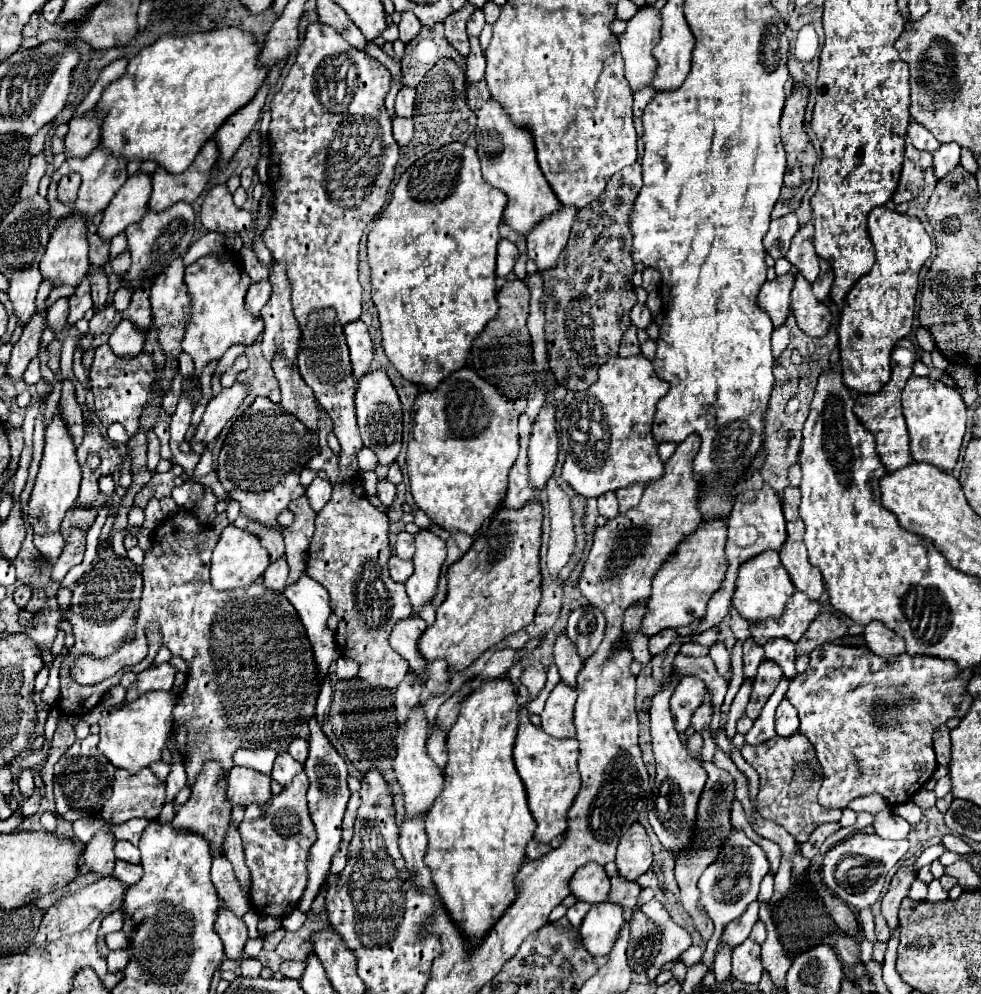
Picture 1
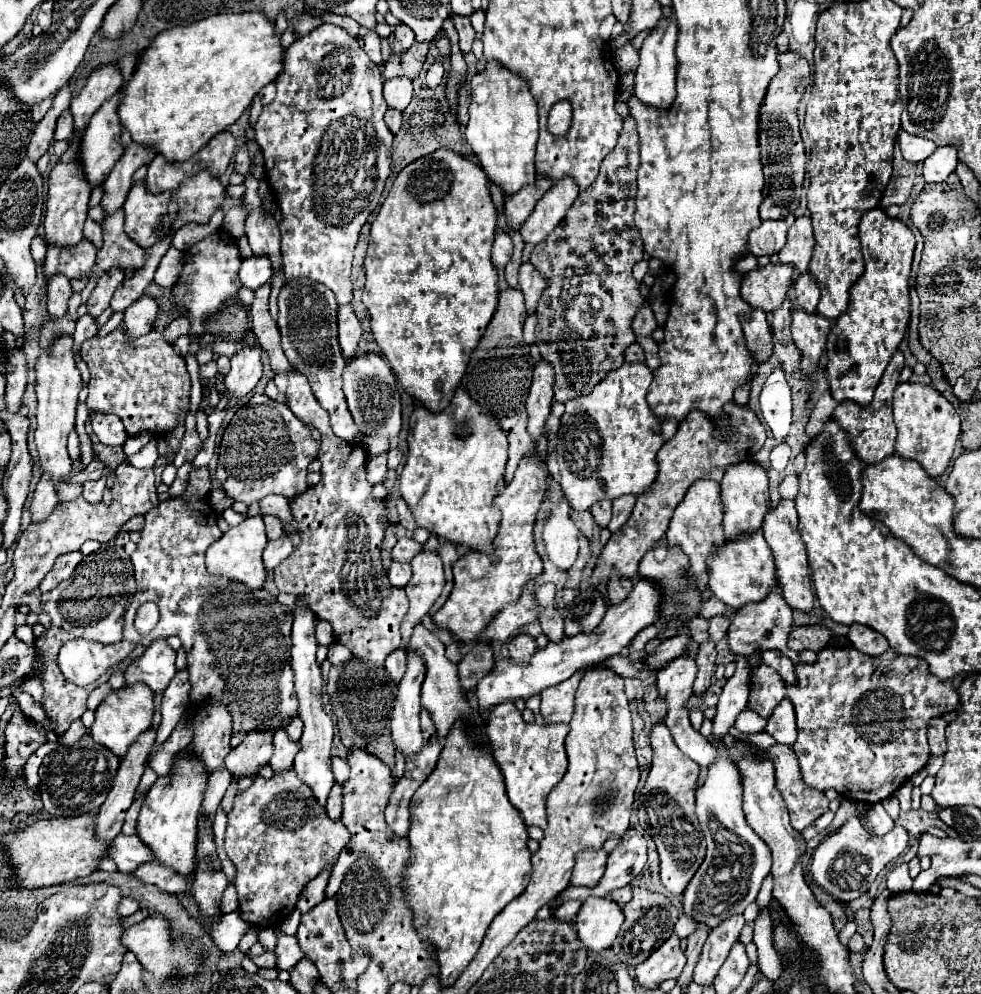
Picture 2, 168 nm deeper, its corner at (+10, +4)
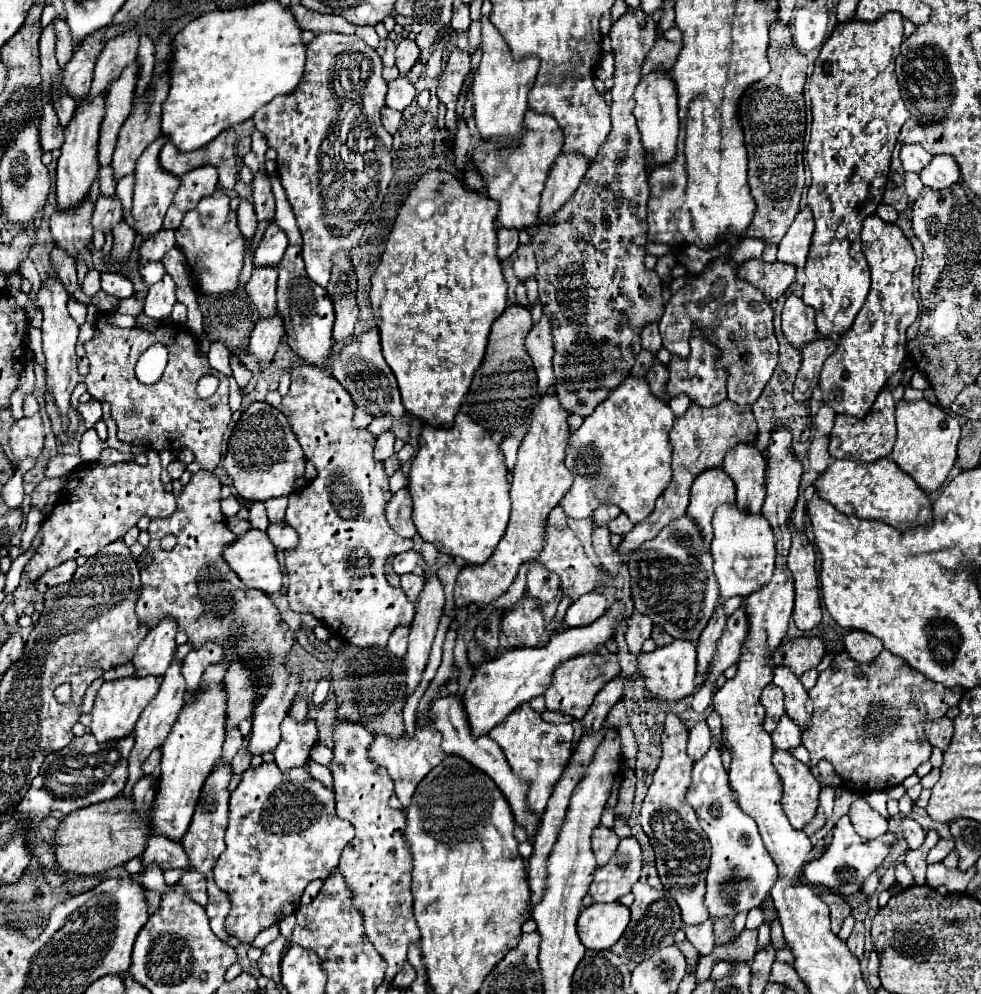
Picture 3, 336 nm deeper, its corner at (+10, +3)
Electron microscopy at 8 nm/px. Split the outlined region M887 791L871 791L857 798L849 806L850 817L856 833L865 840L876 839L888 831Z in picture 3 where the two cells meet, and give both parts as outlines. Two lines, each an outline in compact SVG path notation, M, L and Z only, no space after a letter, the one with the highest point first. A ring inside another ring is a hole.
M871 791L870 793L866 793L863 796L863 799L867 800L867 803L871 804L871 807L874 808L875 811L881 813L885 819L888 820L889 813L887 811L887 791Z
M863 796L857 798L849 806L847 813L856 833L865 840L876 839L888 831L887 819L875 811Z

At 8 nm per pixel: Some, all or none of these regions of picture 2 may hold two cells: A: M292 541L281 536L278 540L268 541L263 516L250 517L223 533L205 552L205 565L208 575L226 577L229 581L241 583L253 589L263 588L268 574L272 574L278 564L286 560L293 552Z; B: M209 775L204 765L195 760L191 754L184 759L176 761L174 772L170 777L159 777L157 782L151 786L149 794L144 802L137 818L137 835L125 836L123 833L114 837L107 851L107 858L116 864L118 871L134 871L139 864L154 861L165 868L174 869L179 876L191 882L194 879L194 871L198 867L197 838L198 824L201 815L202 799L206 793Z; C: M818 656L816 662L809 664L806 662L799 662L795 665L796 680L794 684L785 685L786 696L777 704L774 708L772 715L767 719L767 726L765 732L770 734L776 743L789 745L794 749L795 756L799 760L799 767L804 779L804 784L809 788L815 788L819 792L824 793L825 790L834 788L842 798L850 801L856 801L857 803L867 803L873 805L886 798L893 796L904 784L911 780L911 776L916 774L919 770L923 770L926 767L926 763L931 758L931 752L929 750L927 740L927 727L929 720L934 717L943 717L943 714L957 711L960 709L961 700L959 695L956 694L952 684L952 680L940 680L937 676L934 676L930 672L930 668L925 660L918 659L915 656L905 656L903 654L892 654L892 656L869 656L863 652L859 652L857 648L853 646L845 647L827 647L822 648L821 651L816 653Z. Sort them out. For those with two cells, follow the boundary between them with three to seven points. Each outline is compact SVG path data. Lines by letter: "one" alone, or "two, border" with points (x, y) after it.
A: two, border (268, 541), (262, 551), (262, 563), (267, 574)
B: two, border (137, 834), (137, 837), (147, 847), (152, 859)
C: two, border (785, 696), (793, 707), (796, 725), (796, 737), (791, 747)

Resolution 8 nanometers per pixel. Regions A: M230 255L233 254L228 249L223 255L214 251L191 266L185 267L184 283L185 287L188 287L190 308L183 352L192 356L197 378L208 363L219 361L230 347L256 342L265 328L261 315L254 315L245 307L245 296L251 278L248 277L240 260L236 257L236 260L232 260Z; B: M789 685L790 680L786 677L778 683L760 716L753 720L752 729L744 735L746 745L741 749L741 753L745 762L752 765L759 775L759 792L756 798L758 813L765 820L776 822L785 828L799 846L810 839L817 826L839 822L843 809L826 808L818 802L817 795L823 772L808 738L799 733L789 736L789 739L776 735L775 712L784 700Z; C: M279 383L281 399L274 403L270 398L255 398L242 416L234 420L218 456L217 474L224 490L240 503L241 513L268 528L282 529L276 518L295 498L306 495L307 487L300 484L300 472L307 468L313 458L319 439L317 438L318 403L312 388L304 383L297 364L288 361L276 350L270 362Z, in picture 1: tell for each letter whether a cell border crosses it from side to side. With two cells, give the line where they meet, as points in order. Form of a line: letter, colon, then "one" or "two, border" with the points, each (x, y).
A: one
B: two, border (777, 735), (757, 746), (746, 745)
C: two, border (279, 403), (285, 410), (295, 415), (315, 433)

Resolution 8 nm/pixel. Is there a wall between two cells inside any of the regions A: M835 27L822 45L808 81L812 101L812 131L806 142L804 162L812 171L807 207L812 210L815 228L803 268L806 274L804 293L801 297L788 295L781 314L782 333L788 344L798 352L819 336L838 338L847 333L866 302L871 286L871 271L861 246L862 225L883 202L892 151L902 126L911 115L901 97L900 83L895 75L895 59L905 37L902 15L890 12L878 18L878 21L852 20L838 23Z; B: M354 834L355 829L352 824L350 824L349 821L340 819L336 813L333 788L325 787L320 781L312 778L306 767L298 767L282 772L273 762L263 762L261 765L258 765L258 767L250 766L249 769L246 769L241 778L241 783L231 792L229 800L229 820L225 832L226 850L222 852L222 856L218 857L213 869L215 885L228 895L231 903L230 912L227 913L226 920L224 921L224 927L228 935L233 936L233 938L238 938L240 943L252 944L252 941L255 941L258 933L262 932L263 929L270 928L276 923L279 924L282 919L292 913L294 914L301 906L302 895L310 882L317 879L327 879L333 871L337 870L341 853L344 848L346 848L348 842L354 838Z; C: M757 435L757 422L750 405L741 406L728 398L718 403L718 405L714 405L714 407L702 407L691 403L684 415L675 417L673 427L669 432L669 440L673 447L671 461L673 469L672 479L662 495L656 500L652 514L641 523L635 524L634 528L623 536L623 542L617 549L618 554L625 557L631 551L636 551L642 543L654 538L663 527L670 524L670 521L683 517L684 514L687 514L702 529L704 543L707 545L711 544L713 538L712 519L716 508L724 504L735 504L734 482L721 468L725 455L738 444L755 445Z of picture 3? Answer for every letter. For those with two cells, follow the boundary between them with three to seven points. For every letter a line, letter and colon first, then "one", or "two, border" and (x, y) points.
A: two, border (801, 297), (814, 312), (814, 323), (819, 335)
B: one
C: two, border (720, 468), (707, 468), (693, 481), (690, 487), (687, 513)

